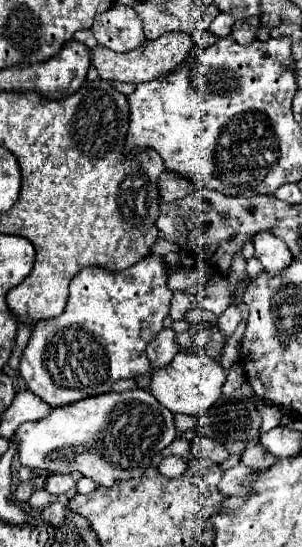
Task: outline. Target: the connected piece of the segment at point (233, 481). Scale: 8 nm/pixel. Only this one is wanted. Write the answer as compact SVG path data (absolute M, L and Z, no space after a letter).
M239 463L226 470L222 480L218 484L219 491L225 496L247 496L251 491L244 486L245 479L253 474L255 470Z

